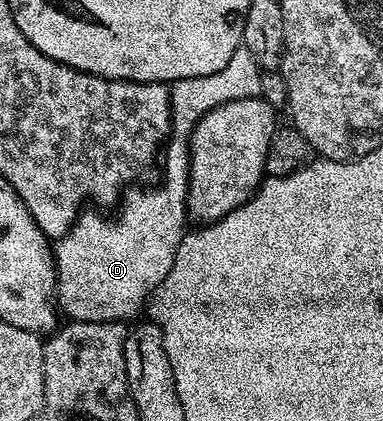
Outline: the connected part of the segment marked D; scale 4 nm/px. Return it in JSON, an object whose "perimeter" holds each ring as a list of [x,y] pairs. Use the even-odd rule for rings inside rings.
{"perimeter":[[[242,45],[234,53],[234,57],[230,57],[230,61],[226,61],[223,69],[218,69],[218,73],[210,73],[206,77],[186,77],[179,79],[170,84],[172,92],[172,134],[166,140],[166,146],[162,151],[162,167],[164,163],[164,180],[157,187],[148,187],[145,191],[136,191],[140,189],[129,189],[124,192],[122,202],[119,204],[118,210],[115,212],[116,219],[111,219],[111,214],[101,213],[96,209],[81,210],[80,216],[76,218],[72,228],[60,239],[54,243],[54,258],[56,260],[56,289],[55,298],[58,300],[58,307],[61,312],[68,314],[69,320],[77,323],[118,323],[128,321],[131,315],[136,315],[139,311],[145,310],[146,304],[151,299],[152,294],[158,289],[158,285],[162,285],[162,281],[166,281],[166,275],[170,273],[170,265],[174,265],[174,253],[178,253],[178,245],[182,241],[182,237],[186,233],[184,222],[189,222],[188,214],[188,170],[190,169],[190,157],[188,156],[188,141],[192,138],[192,131],[198,125],[198,121],[202,117],[206,117],[206,113],[210,113],[210,109],[214,109],[218,105],[222,105],[226,101],[242,101],[243,99],[254,99],[260,95],[262,89],[262,68],[254,61],[254,57]]]}

